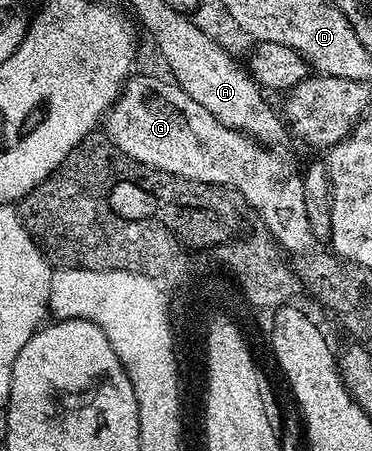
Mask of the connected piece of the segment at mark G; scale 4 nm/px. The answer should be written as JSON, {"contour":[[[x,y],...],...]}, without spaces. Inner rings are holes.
{"contour":[[[132,75],[124,84],[123,89],[119,91],[119,96],[116,98],[115,103],[107,110],[105,117],[105,128],[107,124],[107,132],[105,132],[106,139],[110,140],[113,146],[117,146],[121,150],[130,152],[133,156],[139,157],[141,160],[146,160],[147,163],[158,164],[163,168],[170,168],[175,172],[186,173],[187,176],[199,177],[201,180],[208,180],[211,183],[219,184],[220,188],[234,188],[236,192],[240,192],[245,198],[247,207],[257,213],[258,219],[263,221],[263,225],[267,227],[268,232],[271,234],[272,240],[279,246],[280,249],[286,250],[288,253],[295,252],[294,254],[303,254],[312,247],[313,237],[309,230],[309,218],[305,218],[305,190],[303,189],[302,175],[286,160],[283,156],[278,156],[274,147],[261,144],[253,140],[244,132],[238,132],[232,128],[227,128],[221,122],[217,122],[217,118],[213,118],[213,114],[209,114],[209,110],[205,110],[205,106],[201,106],[201,102],[193,102],[189,98],[189,94],[178,84],[168,82],[166,84],[163,80],[158,80],[155,76],[138,76]]]}

